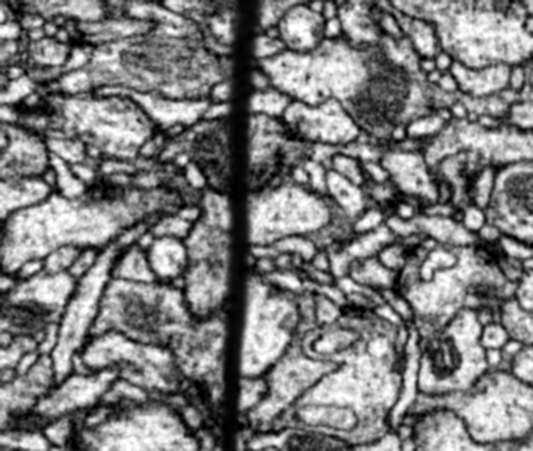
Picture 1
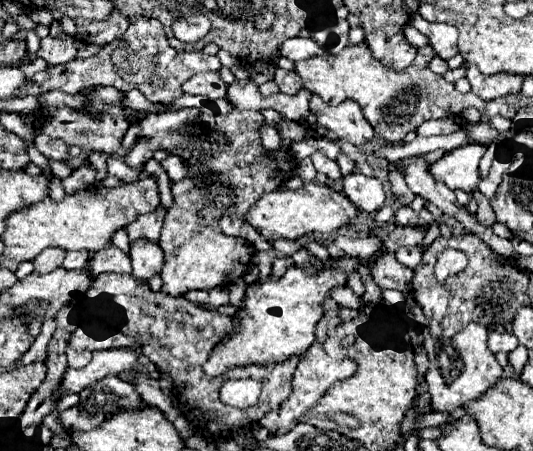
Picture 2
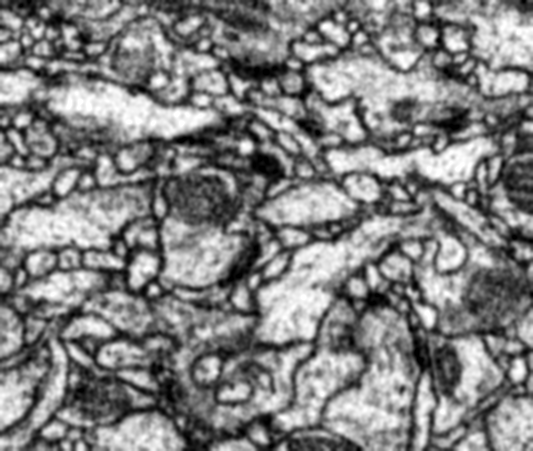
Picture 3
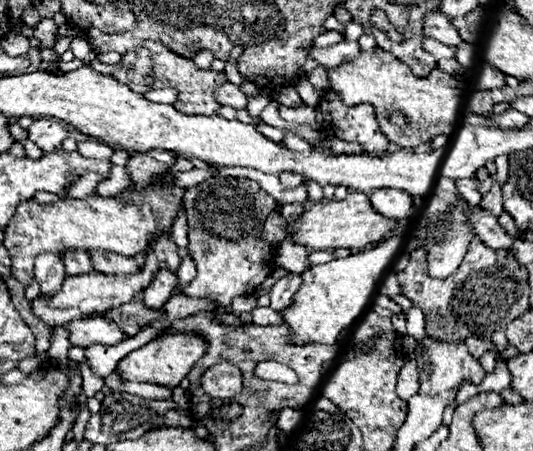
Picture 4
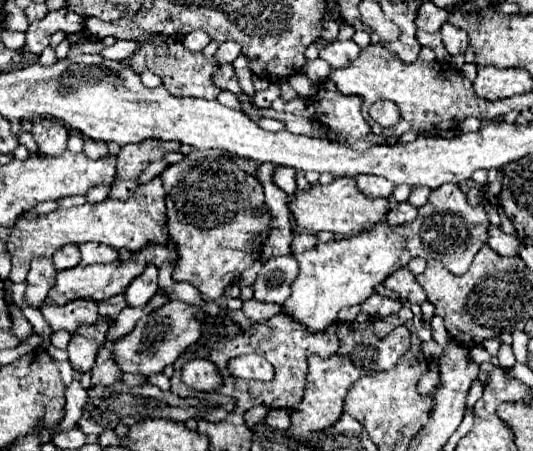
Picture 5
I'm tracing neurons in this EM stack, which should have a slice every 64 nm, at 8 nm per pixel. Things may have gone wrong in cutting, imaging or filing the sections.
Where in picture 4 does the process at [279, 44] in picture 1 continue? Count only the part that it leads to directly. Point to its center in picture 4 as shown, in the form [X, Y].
[338, 56]

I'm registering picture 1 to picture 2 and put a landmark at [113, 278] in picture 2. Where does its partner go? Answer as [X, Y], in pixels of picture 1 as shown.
[130, 283]

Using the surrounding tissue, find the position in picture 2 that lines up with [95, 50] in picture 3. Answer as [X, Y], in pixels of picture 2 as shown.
[100, 50]

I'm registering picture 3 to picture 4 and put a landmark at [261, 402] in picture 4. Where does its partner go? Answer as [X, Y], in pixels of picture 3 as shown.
[237, 402]

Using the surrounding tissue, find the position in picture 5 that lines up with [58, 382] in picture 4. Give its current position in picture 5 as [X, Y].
[41, 371]

